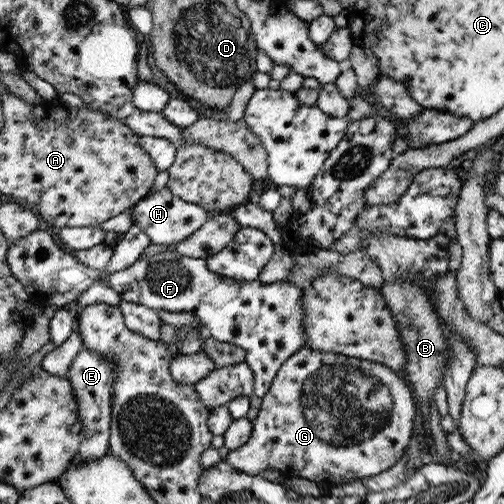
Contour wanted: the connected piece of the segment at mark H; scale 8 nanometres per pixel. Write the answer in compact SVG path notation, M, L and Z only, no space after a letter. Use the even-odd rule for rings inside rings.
M163 187L143 197L131 210L131 224L138 226L149 238L150 242L158 245L178 243L191 232L196 231L212 215L195 204L189 204L175 198L169 189Z

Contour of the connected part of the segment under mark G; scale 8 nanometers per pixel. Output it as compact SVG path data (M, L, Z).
M303 346L301 350L291 354L281 364L273 380L270 382L267 392L260 398L260 407L256 417L252 420L252 429L247 442L235 450L228 451L224 460L231 468L244 472L247 475L260 475L261 470L265 470L265 468L276 468L281 474L289 474L289 477L299 476L306 478L311 482L317 482L326 487L343 484L354 478L375 476L391 468L403 456L404 450L411 447L409 445L409 438L411 438L411 432L413 432L414 402L413 391L402 374L389 370L384 365L371 360L355 359L331 352L315 351Z

